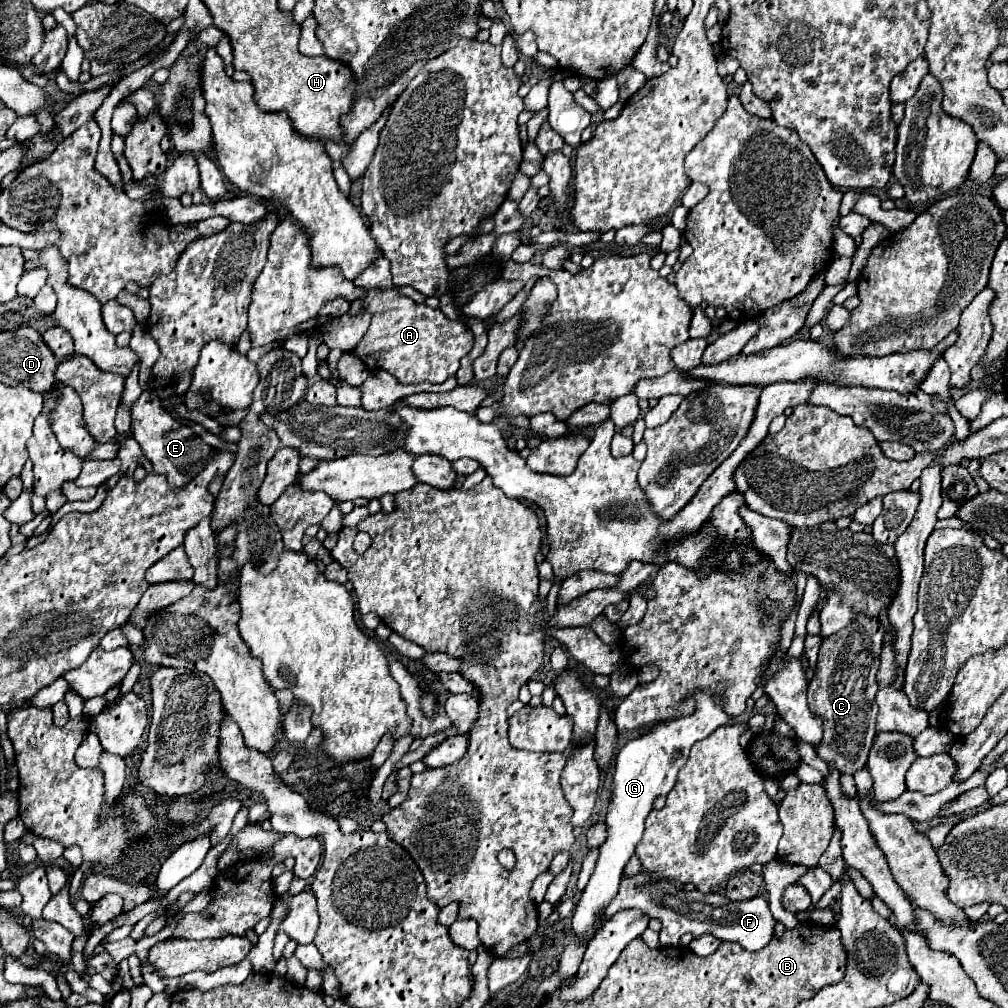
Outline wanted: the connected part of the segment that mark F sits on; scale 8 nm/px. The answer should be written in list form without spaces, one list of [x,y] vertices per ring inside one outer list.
[[[640,871],[634,877],[622,877],[620,891],[616,895],[616,901],[612,901],[604,915],[610,919],[622,909],[638,909],[650,919],[662,921],[660,929],[660,943],[662,945],[678,945],[678,939],[684,933],[692,933],[692,937],[700,937],[704,933],[712,933],[714,937],[722,941],[734,941],[740,943],[748,951],[760,951],[772,941],[776,921],[768,909],[768,903],[764,897],[754,897],[748,901],[730,901],[724,895],[708,893],[700,895],[700,891],[684,891],[678,889],[672,881],[656,877],[652,873]]]

